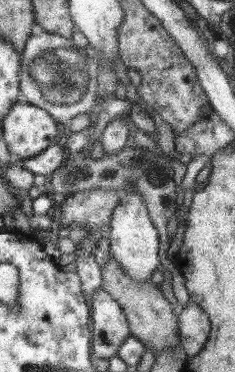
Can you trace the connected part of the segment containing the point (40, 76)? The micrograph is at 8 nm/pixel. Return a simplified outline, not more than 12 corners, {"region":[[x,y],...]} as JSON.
{"region":[[30,35],[21,90],[64,128],[89,114],[99,60],[73,39]]}

